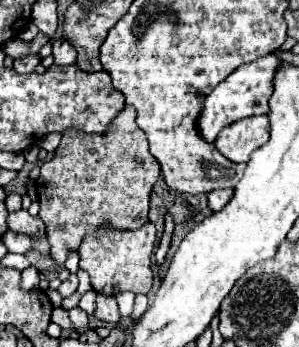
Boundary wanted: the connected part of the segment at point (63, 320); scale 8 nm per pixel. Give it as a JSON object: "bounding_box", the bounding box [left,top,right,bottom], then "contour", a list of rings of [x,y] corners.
{"bounding_box":[51,308,74,329],"contour":[[[54,308],[51,314],[51,322],[56,323],[62,329],[73,329],[74,326],[71,323],[68,312],[62,308]]]}

